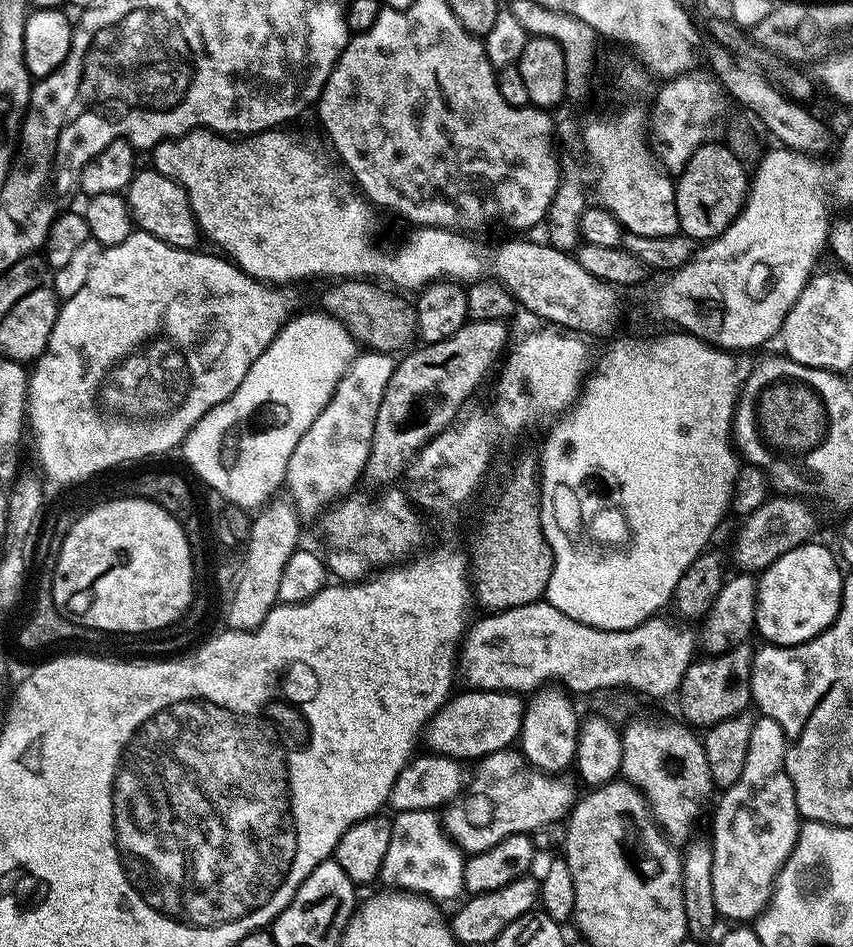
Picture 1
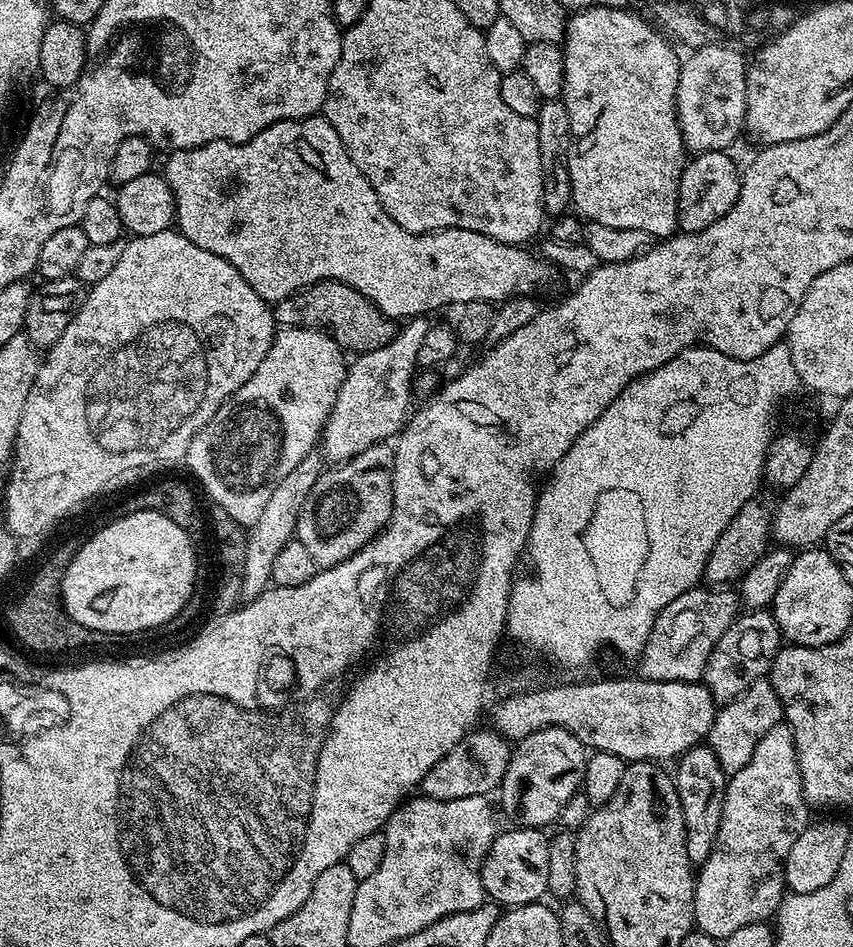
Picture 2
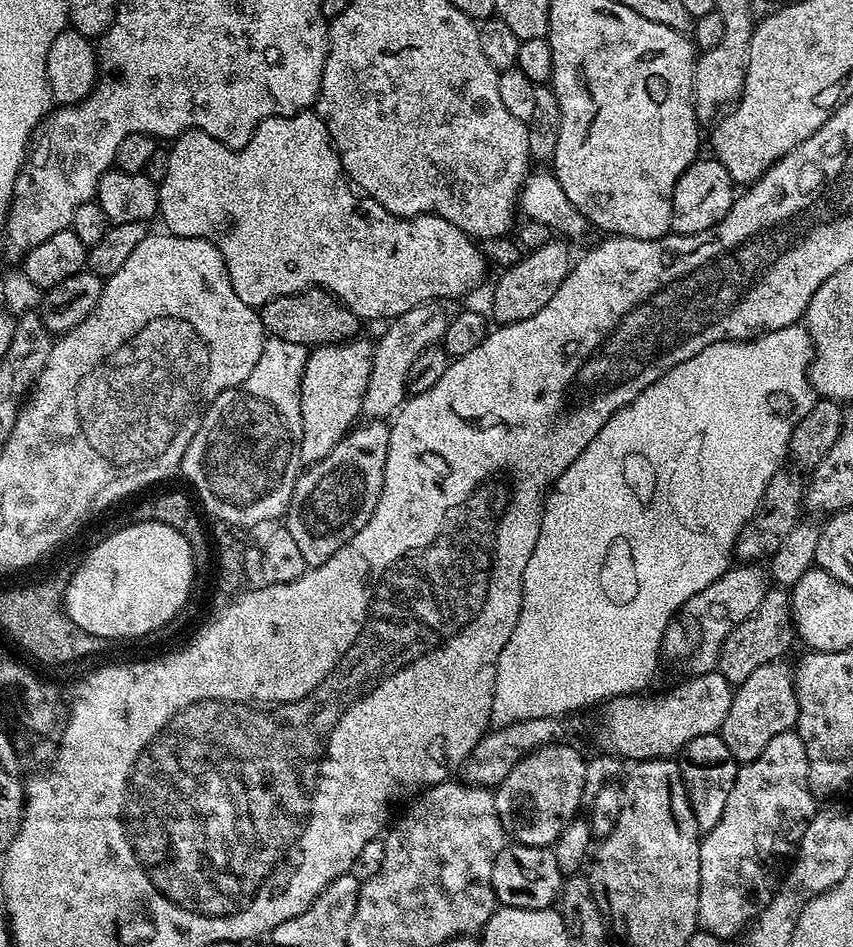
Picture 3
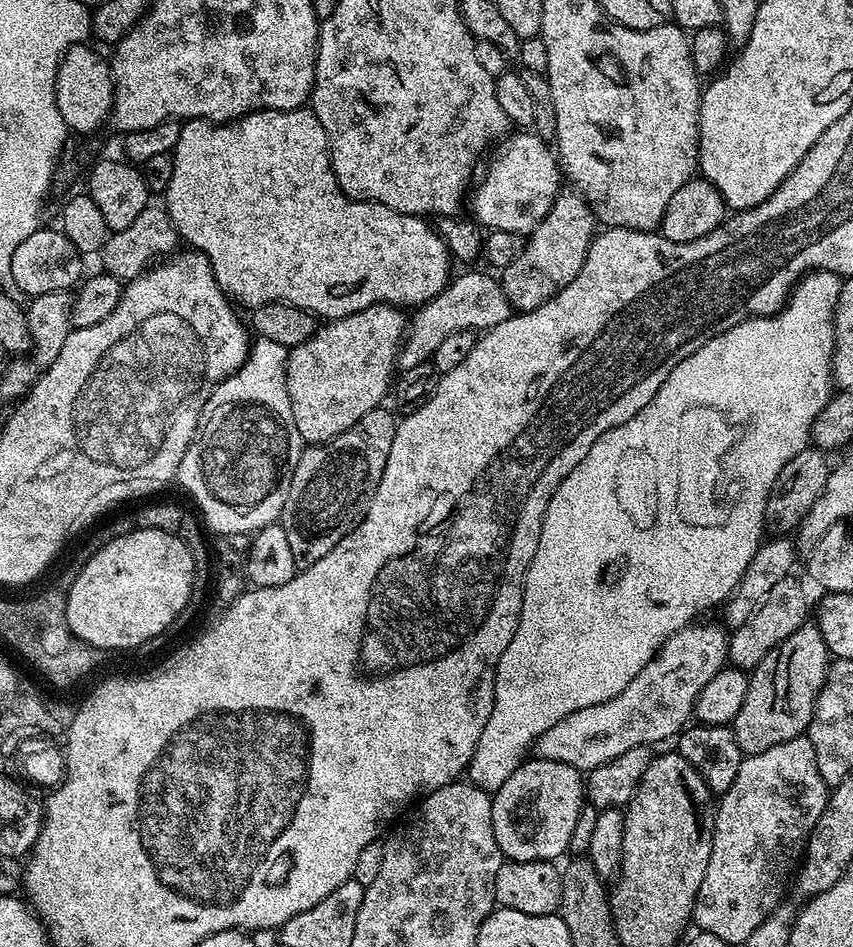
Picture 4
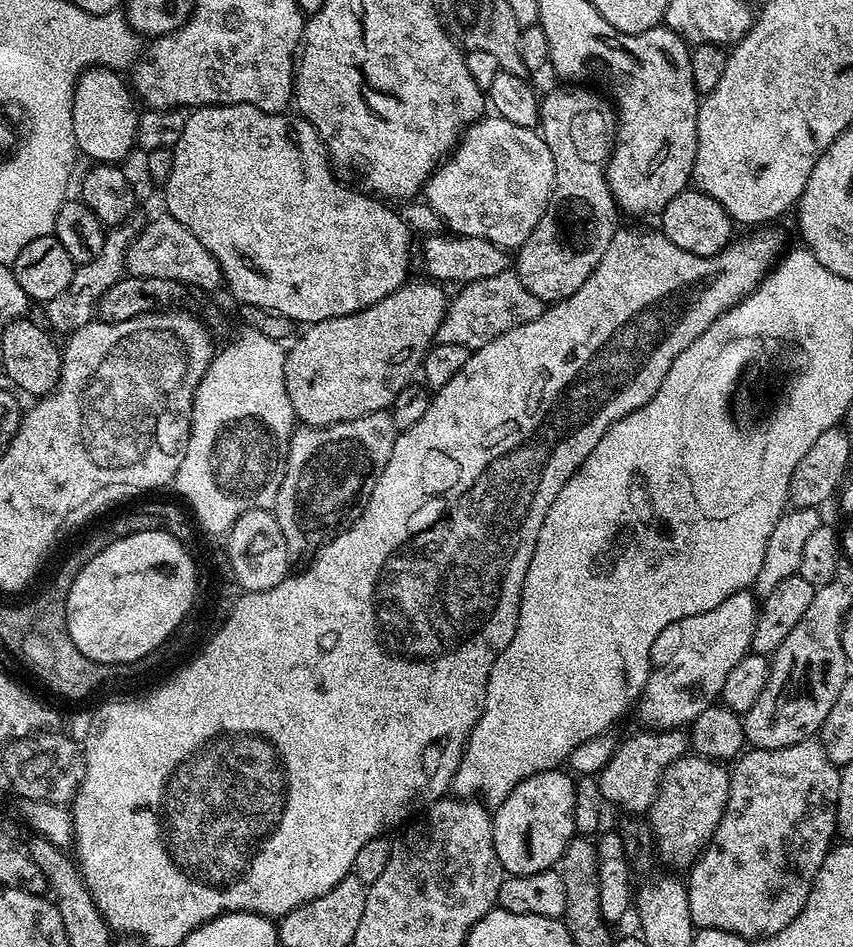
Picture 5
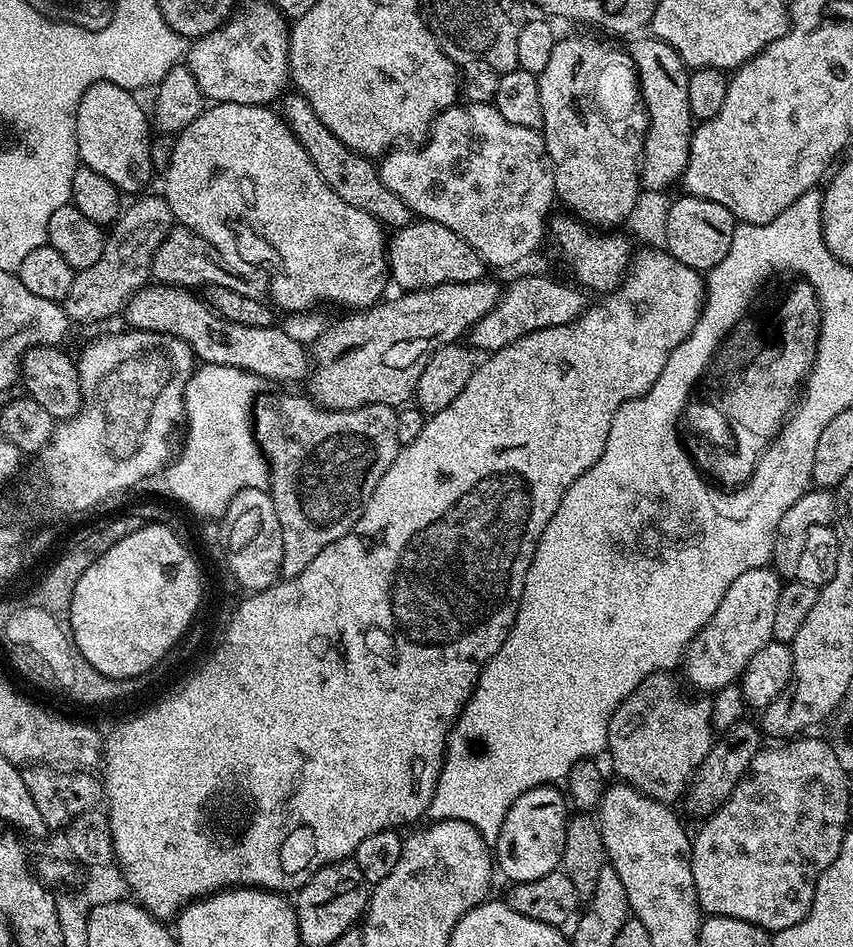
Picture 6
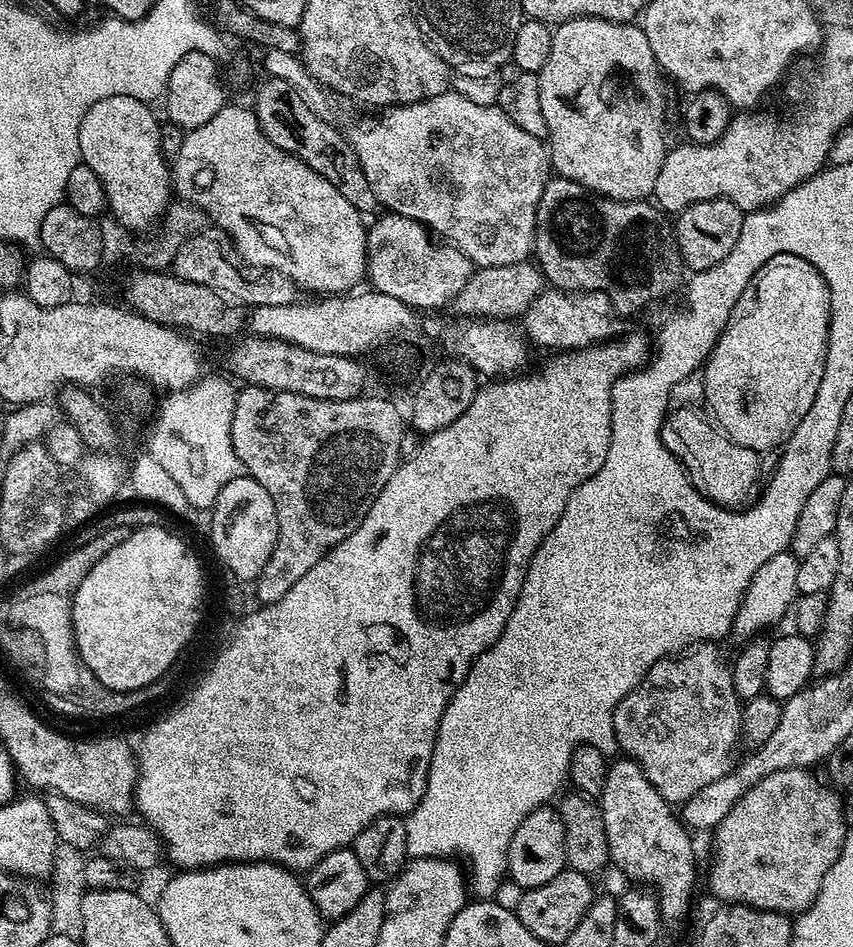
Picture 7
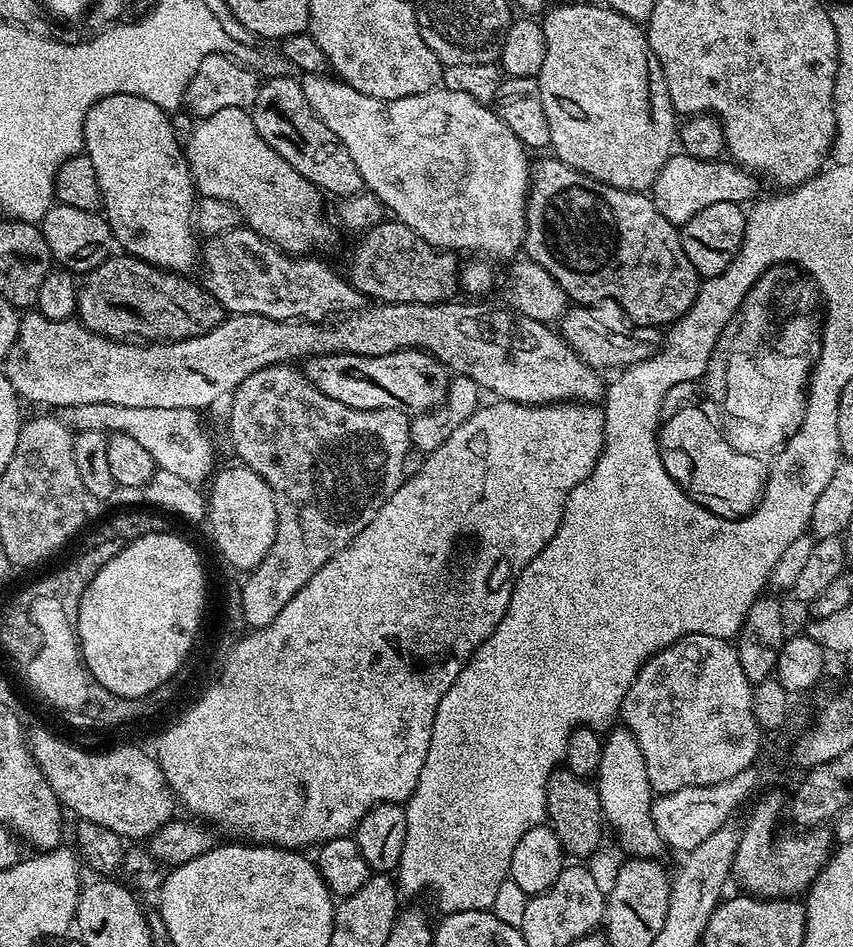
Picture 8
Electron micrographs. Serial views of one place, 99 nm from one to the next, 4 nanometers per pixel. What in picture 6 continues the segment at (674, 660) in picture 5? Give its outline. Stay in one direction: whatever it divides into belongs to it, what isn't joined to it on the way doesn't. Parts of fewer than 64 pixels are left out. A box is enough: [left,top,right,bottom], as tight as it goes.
[682,566,782,694]

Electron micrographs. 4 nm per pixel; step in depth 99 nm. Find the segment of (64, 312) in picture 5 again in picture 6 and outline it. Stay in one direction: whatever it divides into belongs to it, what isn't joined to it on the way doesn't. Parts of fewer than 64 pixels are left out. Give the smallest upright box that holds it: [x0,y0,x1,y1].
[62,194,174,324]

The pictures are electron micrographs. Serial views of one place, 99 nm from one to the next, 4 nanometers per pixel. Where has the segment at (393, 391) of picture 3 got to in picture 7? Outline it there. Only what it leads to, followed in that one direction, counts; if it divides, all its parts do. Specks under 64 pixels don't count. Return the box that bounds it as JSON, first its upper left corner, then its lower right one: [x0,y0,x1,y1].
[522,287,615,350]

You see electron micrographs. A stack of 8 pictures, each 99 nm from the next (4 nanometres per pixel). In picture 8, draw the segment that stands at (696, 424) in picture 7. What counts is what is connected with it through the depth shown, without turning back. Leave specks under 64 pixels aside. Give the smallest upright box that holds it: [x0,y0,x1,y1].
[658,407,768,520]

